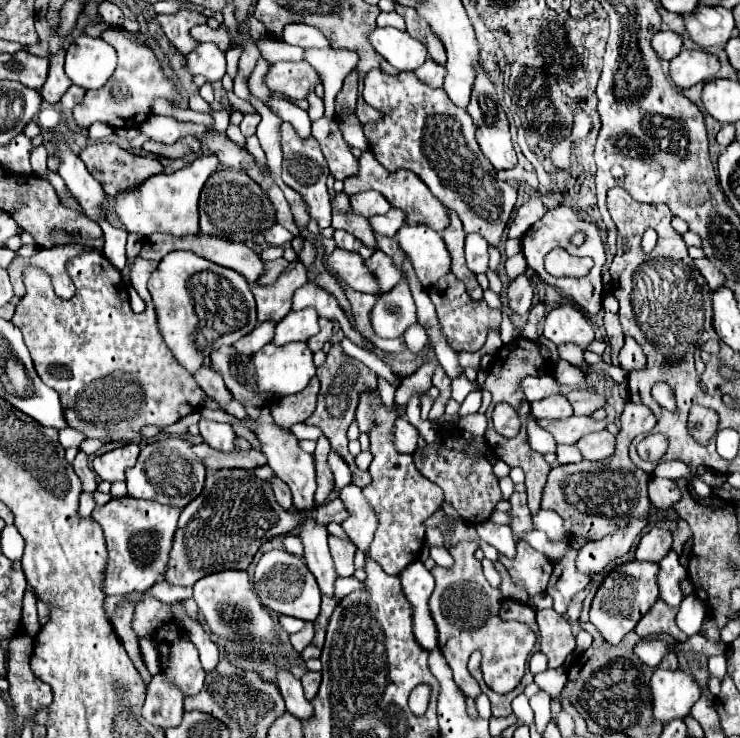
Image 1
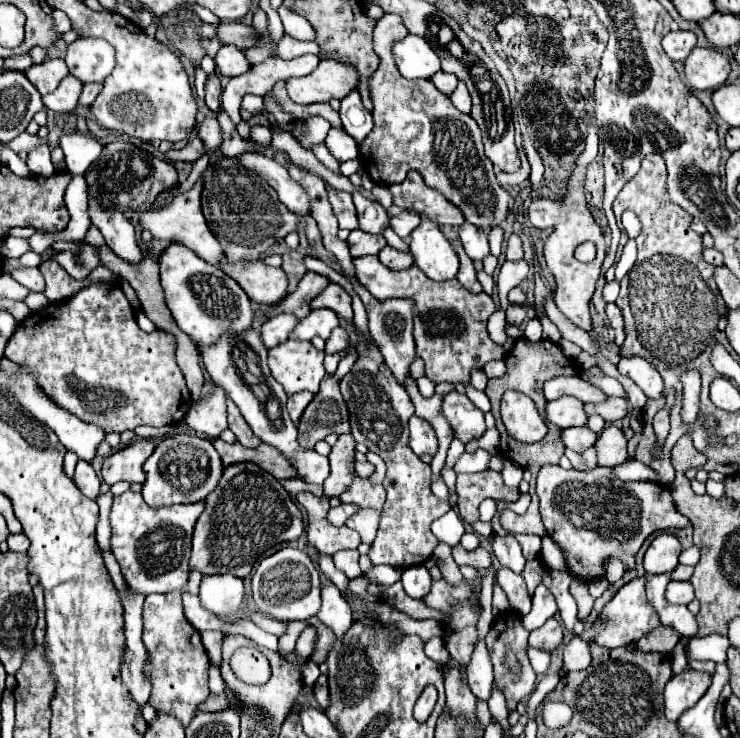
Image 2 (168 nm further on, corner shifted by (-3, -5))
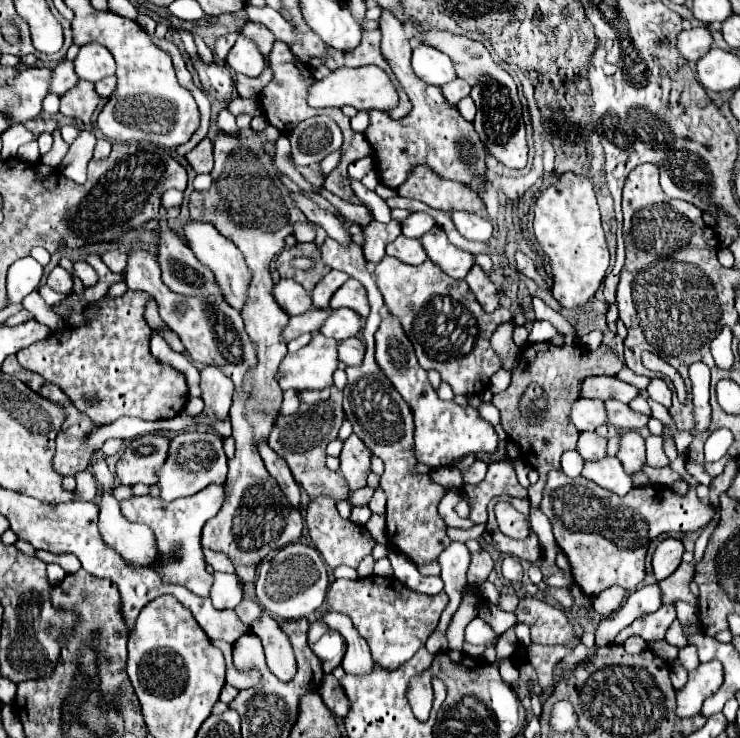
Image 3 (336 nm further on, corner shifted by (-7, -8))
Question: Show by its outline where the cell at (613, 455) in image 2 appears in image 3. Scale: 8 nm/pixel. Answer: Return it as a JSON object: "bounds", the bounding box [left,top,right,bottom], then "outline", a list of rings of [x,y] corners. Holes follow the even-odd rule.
{"bounds":[618,432,646,474],"outline":[[[624,432],[622,434],[618,460],[622,462],[622,466],[628,474],[642,470],[642,466],[646,462],[646,450],[644,450],[644,438],[638,432]]]}

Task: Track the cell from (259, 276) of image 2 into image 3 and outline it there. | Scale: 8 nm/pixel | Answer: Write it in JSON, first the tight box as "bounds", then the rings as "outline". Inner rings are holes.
{"bounds":[272,278,312,316],"outline":[[[282,278],[274,290],[272,290],[276,302],[288,316],[296,316],[302,312],[308,312],[312,308],[312,298],[310,292],[306,292],[296,280],[286,280]]]}

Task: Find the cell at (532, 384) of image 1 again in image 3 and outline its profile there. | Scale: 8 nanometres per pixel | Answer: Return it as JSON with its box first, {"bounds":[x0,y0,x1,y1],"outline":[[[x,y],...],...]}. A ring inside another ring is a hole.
{"bounds":[582,376,640,402],"outline":[[[592,376],[586,378],[582,384],[582,398],[600,398],[600,400],[616,398],[620,402],[630,402],[638,394],[640,390],[636,386],[626,384],[616,376]]]}

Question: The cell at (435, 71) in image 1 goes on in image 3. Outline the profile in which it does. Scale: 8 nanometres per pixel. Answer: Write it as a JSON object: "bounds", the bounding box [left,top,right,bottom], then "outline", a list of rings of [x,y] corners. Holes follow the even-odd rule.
{"bounds":[442,78,470,104],"outline":[[[456,78],[452,80],[450,84],[442,86],[442,92],[444,92],[444,98],[450,102],[450,104],[458,104],[462,98],[466,98],[470,94],[470,84],[462,78]]]}

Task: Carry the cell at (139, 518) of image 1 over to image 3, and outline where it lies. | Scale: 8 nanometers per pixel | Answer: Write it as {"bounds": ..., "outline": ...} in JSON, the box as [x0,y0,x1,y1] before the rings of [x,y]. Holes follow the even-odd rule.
{"bounds":[120,484,224,598],"outline":[[[210,484],[204,490],[196,492],[188,498],[178,498],[172,502],[164,502],[160,498],[152,496],[134,496],[120,502],[122,514],[130,522],[140,522],[150,528],[154,528],[154,534],[158,536],[158,548],[162,548],[162,564],[158,564],[158,574],[162,580],[170,584],[182,584],[188,590],[196,592],[198,596],[206,598],[210,594],[210,586],[214,582],[214,576],[206,572],[206,560],[200,546],[200,532],[206,520],[218,514],[218,510],[224,504],[224,484]]]}

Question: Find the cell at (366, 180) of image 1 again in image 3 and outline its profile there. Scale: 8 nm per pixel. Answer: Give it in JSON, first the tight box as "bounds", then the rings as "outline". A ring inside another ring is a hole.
{"bounds":[398,164,484,212],"outline":[[[426,164],[414,166],[406,182],[398,188],[398,194],[420,200],[430,208],[444,212],[454,212],[454,208],[464,212],[478,212],[484,208],[482,198],[470,186],[440,178]]]}

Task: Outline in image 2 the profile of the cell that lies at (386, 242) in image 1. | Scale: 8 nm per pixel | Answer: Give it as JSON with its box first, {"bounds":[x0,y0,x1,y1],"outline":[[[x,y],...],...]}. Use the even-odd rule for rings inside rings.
{"bounds":[352,191,390,235],"outline":[[[354,191],[352,199],[354,199],[356,211],[358,211],[360,229],[368,231],[372,235],[382,235],[382,231],[386,229],[388,219],[390,219],[388,213],[386,213],[386,209],[380,203],[376,203],[376,201],[366,199],[360,191]]]}

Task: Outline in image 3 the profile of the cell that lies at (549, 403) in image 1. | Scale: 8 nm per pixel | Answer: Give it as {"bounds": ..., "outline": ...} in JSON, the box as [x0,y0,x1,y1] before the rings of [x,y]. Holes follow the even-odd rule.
{"bounds":[570,398,606,432],"outline":[[[580,398],[574,402],[570,412],[572,424],[584,432],[584,430],[596,430],[598,426],[606,424],[606,408],[602,400],[588,400]]]}

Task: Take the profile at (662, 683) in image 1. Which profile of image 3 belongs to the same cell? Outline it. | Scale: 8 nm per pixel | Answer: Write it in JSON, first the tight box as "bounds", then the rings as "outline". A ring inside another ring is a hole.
{"bounds":[678,660,724,718],"outline":[[[710,660],[700,664],[696,670],[688,674],[688,682],[682,690],[678,690],[678,716],[688,718],[700,712],[704,700],[718,692],[724,682],[724,670],[718,660]]]}

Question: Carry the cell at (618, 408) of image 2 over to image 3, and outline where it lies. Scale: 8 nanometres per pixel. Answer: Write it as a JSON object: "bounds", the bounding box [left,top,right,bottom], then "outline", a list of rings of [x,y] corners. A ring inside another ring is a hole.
{"bounds":[606,400,648,430],"outline":[[[606,400],[606,410],[608,410],[608,424],[612,424],[618,430],[640,430],[648,424],[648,416],[636,414],[630,410],[628,404],[622,404],[618,400]]]}

